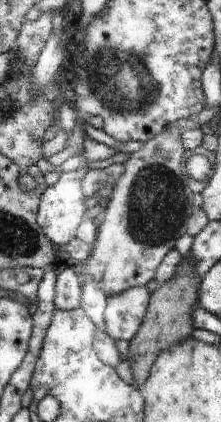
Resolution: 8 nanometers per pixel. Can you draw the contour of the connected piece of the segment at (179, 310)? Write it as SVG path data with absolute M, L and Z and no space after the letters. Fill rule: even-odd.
M186 252L186 256L182 256L178 260L178 266L174 266L172 276L158 284L158 288L154 290L148 310L146 310L146 318L142 322L142 330L138 330L138 336L132 338L128 342L128 354L126 354L126 362L134 374L136 380L136 388L140 388L140 384L146 380L148 370L156 358L156 354L162 348L168 348L170 344L182 340L182 338L190 338L194 332L194 322L192 322L192 312L198 306L198 290L200 290L200 276L196 274L196 268L192 264L190 252Z

